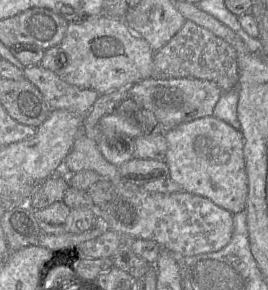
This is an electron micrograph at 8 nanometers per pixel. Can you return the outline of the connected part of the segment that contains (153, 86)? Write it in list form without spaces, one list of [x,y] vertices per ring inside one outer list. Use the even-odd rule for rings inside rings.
[[[150,77],[128,87],[128,96],[137,105],[154,114],[160,132],[167,132],[180,124],[212,115],[222,93],[215,83],[196,78]]]

